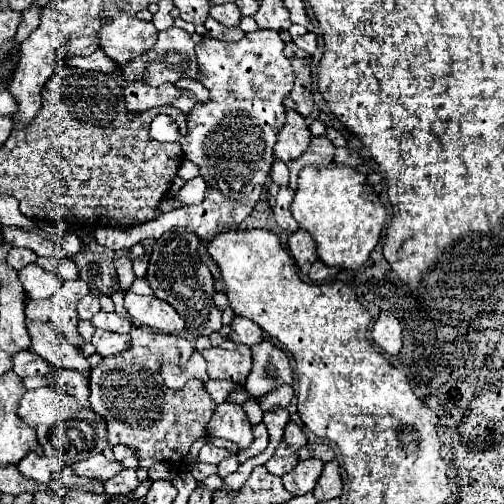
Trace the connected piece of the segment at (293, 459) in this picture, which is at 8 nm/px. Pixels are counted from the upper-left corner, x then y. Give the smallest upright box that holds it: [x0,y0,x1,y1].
[265,445,299,477]

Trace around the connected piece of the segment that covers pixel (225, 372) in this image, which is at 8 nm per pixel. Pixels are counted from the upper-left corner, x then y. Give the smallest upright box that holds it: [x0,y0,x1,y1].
[201,339,253,385]

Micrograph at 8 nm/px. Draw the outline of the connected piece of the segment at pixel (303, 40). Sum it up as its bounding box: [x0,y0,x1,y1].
[293,33,317,55]

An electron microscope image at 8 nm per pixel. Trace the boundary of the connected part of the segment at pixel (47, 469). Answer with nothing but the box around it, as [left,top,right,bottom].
[17,453,63,483]

